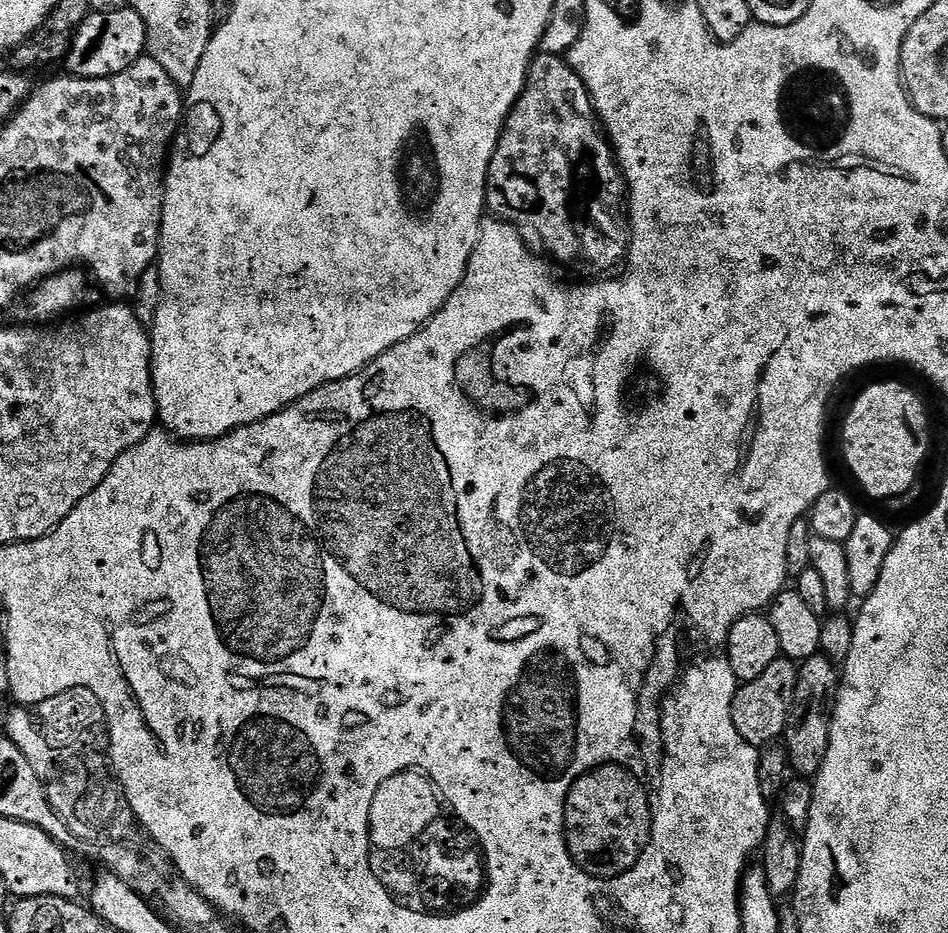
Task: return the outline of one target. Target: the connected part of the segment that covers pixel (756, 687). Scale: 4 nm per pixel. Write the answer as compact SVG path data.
M781 658L774 662L765 672L736 689L732 717L734 726L738 726L738 734L754 747L763 749L769 744L777 743L788 728L788 719L792 716L792 704L796 700L796 687L800 669L797 661Z

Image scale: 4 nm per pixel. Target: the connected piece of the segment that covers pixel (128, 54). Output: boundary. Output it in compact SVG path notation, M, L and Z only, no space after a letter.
M131 6L113 12L91 11L86 22L78 26L78 34L66 57L67 71L82 80L122 74L122 70L126 70L138 57L145 55L147 47L146 25Z

